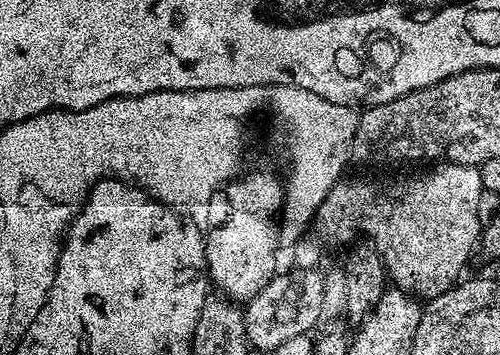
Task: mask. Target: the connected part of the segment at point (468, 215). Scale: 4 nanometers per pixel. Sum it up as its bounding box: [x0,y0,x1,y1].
[313,161,483,300]

